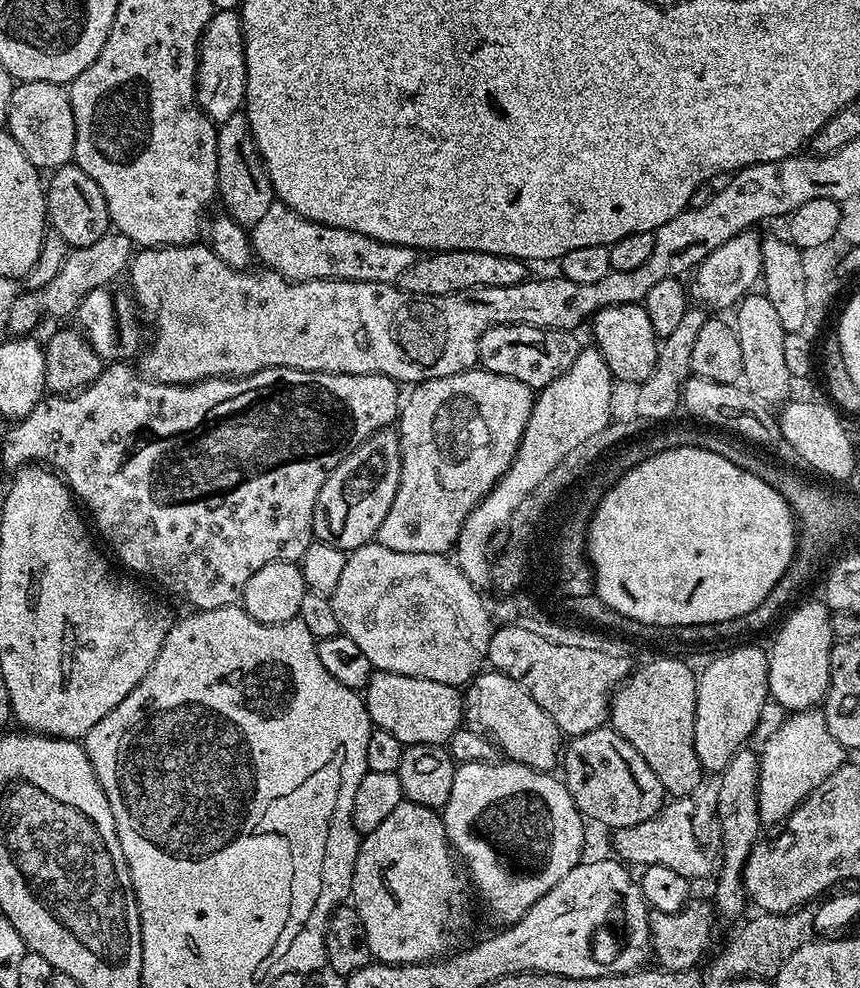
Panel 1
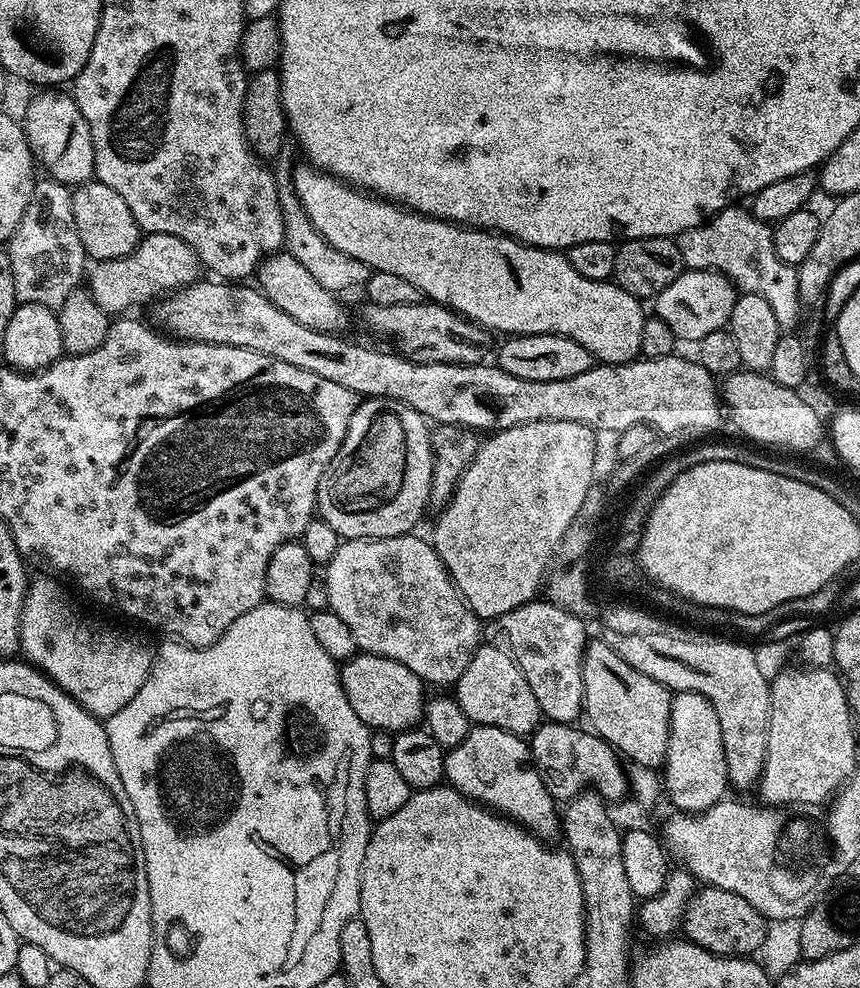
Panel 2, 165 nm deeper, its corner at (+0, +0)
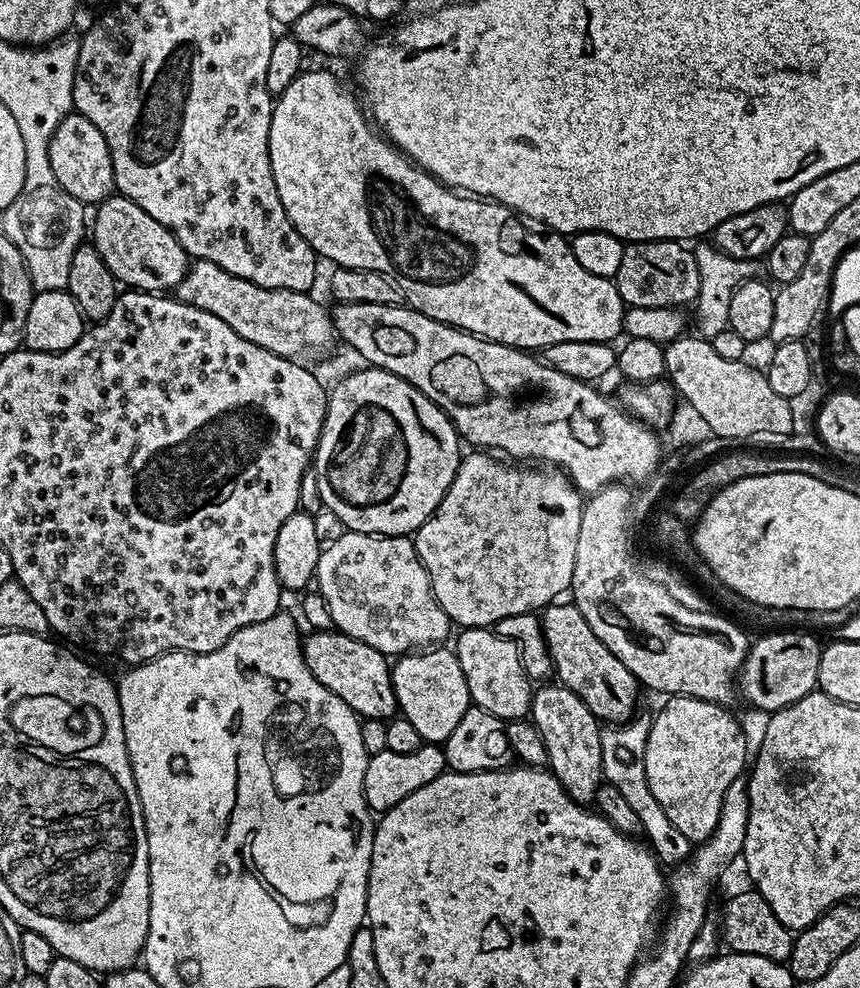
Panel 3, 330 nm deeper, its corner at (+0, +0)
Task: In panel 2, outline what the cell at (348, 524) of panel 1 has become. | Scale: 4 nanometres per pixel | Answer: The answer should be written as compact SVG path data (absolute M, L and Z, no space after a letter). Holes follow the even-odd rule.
M364 398L357 403L354 414L350 418L350 426L346 430L346 438L342 446L338 446L338 454L326 466L326 470L320 479L320 485L316 487L316 507L319 519L326 521L344 540L377 540L378 538L394 538L406 536L413 531L412 528L424 516L424 511L429 511L432 499L432 475L434 474L434 458L432 453L432 432L429 421L425 420L418 410L410 410L410 406L402 406L402 402L394 402L386 398Z

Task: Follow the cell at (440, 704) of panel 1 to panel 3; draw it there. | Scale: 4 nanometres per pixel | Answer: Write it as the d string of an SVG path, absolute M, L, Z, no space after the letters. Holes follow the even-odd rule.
M339 630L309 631L302 643L310 674L314 674L314 678L318 678L330 694L338 694L338 698L342 698L342 702L346 702L346 706L350 706L357 716L387 722L397 715L389 657L374 650L374 646L366 646L366 642L358 642L358 638L350 638Z

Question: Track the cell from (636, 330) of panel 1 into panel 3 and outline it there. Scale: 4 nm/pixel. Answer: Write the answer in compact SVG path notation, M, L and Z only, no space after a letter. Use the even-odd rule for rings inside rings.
M309 70L301 71L299 76L295 76L290 82L290 86L286 86L286 90L280 92L274 100L272 106L272 117L270 118L270 142L268 149L270 150L270 170L274 174L274 186L278 186L278 198L282 198L282 206L286 210L286 218L290 218L290 222L294 226L294 230L298 230L298 234L302 234L302 238L306 238L306 242L312 249L316 251L317 257L328 260L333 260L333 265L342 268L357 268L358 270L374 270L380 272L384 276L388 276L400 288L400 293L404 295L404 304L407 307L414 309L415 312L426 314L426 318L434 318L438 322L448 324L452 328L460 328L464 332L473 332L476 336L480 336L484 340L493 340L496 344L509 344L512 348L522 348L525 350L543 350L549 348L552 344L558 342L602 342L607 344L615 341L615 336L618 337L624 331L624 309L626 307L624 299L618 294L615 283L609 277L599 276L598 274L590 274L590 270L585 270L578 258L574 258L572 253L572 245L561 233L551 230L537 230L535 227L529 226L517 213L513 212L504 204L499 204L497 200L485 200L481 197L471 194L461 194L459 191L444 187L440 181L434 179L429 172L417 166L410 157L405 156L391 140L385 138L374 127L371 119L366 115L365 109L362 107L361 101L354 95L353 89L343 84L338 77L332 72L308 72Z

